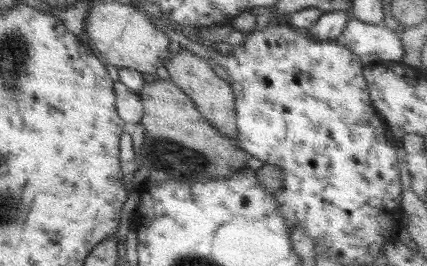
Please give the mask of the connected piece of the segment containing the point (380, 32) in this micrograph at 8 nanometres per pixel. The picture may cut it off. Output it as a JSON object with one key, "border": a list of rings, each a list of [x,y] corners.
{"border":[[[354,17],[335,41],[353,54],[376,54],[382,60],[401,61],[405,52],[399,31],[392,31],[385,24],[374,25]]]}

